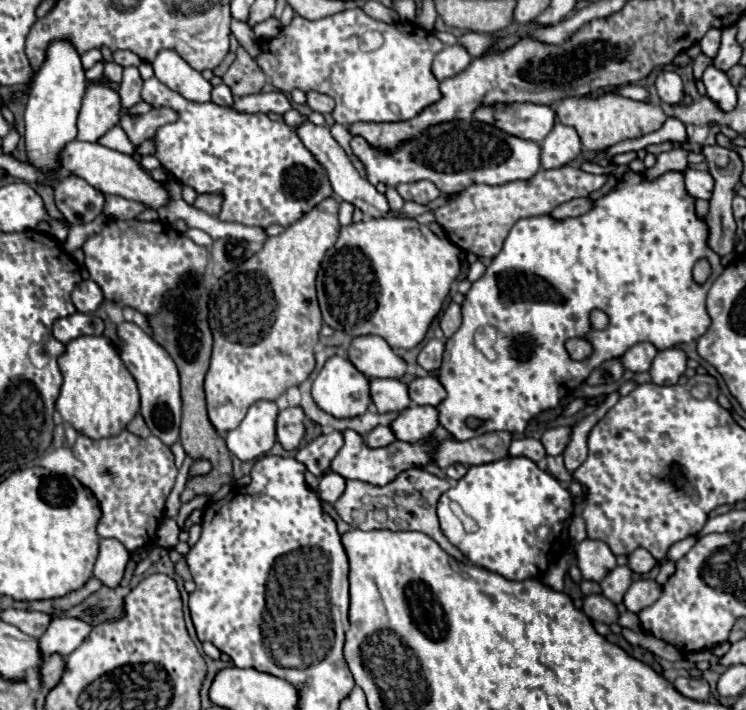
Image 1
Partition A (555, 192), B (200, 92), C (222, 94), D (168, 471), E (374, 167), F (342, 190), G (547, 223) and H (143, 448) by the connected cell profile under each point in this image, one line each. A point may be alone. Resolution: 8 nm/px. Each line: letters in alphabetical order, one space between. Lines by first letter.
A
B
C
D H
E
F
G

